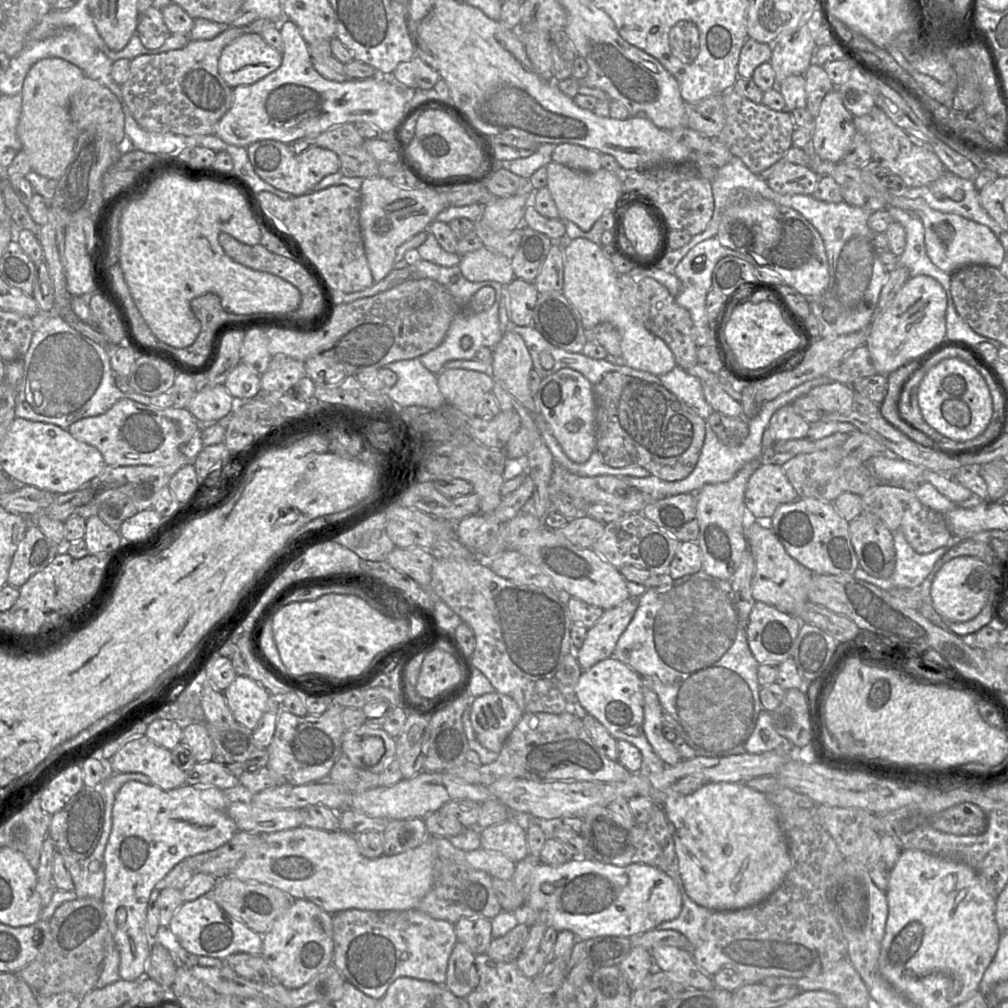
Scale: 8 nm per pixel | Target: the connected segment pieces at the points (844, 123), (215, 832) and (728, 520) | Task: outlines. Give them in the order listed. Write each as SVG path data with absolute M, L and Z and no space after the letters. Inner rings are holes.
M835 88L825 95L814 118L811 151L822 160L840 162L855 133L854 116L846 109Z
M130 780L117 792L112 830L104 852L102 902L109 932L120 955L120 979L140 981L144 977L153 942L146 928L147 908L156 884L179 862L217 849L238 832L227 814L231 803L225 791L212 784L162 789Z
M760 459L750 461L729 481L707 484L695 493L699 525L696 543L701 551L702 571L714 578L729 581L740 564L743 553L748 549L744 536L746 520L744 495L749 477L759 466Z

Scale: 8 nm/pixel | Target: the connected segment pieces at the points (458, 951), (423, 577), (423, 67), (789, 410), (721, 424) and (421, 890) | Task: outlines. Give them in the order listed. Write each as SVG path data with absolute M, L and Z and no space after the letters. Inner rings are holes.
M458 941L449 957L446 980L443 985L460 999L465 999L474 990L471 978L474 960L475 954Z
M395 547L385 560L391 567L402 571L421 586L429 586L435 557L421 547Z
M418 56L399 63L392 76L396 83L415 90L432 89L441 78L436 70Z
M791 405L778 409L771 417L768 429L776 441L807 438L810 424L796 414Z
M714 411L706 420L719 441L728 447L740 445L749 434L749 420L744 417L728 417Z
M300 826L293 829L287 829L278 832L261 834L259 838L259 843L254 845L240 860L238 865L228 876L233 876L239 880L246 882L259 882L262 884L267 884L276 887L294 899L304 899L313 902L325 912L329 914L335 914L337 912L347 910L347 909L358 909L358 910L372 910L372 911L382 911L382 910L415 910L417 909L419 903L424 898L424 896L429 892L433 884L433 874L436 861L439 859L438 854L434 850L431 842L431 836L425 840L420 846L405 851L403 853L385 856L382 855L378 858L370 859L364 857L360 851L355 837L357 835L350 835L343 831L328 832L325 830L309 828L305 826Z

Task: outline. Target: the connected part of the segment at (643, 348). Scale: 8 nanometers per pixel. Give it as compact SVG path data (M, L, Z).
M566 238L562 293L578 312L585 329L602 322L609 322L618 329L624 365L655 376L666 374L676 367L675 357L668 345L625 309L621 301L619 275L604 254L602 246L586 238Z

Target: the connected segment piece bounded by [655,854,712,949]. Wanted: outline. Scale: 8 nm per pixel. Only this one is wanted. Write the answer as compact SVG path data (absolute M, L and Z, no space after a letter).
M676 854L673 863L669 868L666 868L666 873L674 880L679 889L682 898L682 907L679 915L675 919L662 922L655 929L670 929L680 932L687 939L688 949L690 949L701 940L701 929L712 911L699 906L687 895L680 877Z

